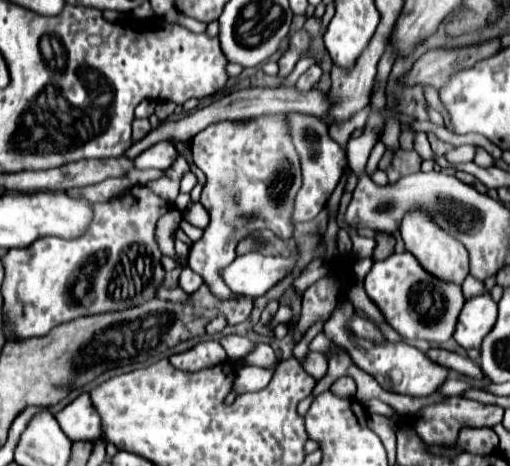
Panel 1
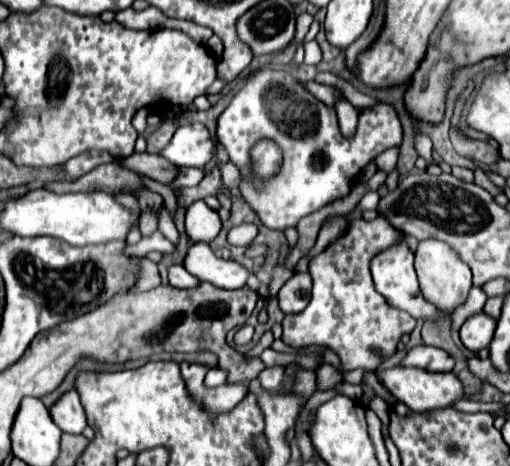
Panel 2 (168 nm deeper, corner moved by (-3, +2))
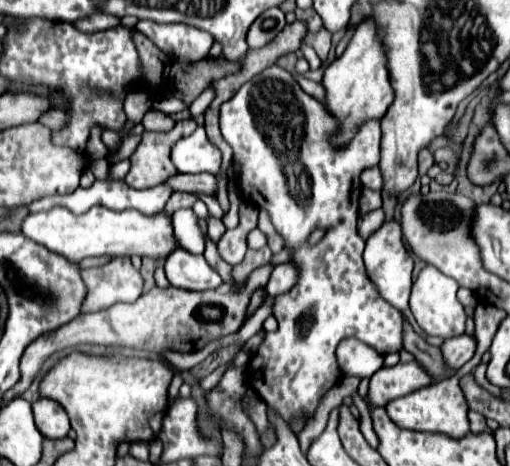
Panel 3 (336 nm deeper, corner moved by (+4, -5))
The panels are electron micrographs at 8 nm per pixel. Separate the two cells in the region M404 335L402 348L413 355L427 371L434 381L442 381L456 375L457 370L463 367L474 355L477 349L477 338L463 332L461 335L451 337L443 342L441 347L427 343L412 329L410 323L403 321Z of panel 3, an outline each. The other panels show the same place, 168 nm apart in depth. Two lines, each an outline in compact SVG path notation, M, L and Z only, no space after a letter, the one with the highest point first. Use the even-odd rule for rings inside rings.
M405 319L403 325L402 348L409 351L413 355L414 360L421 363L424 371L427 371L428 375L433 378L433 382L449 379L449 377L456 375L458 371L446 363L440 347L427 343L424 337L420 337L420 335L415 333L410 323Z
M463 332L461 335L447 339L440 348L446 363L453 369L459 370L475 355L477 345L475 336Z

